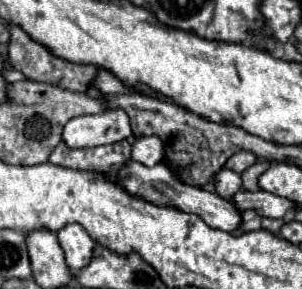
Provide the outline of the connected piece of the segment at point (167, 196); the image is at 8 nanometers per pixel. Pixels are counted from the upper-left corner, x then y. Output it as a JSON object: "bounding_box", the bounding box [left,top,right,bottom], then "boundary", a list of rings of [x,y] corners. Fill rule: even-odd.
{"bounding_box":[117,161,243,231],"boundary":[[[131,161],[127,167],[121,169],[119,173],[119,179],[117,183],[129,191],[131,195],[139,195],[151,203],[159,203],[159,205],[171,205],[171,207],[177,207],[185,213],[195,213],[199,215],[209,227],[217,227],[217,229],[223,229],[223,231],[233,231],[233,229],[239,229],[241,225],[241,215],[243,211],[235,207],[235,203],[231,201],[225,201],[221,199],[217,193],[209,193],[209,191],[203,191],[199,187],[193,187],[193,185],[185,185],[181,181],[177,181],[171,171],[165,167],[165,165],[155,165],[155,167],[143,167],[141,163],[135,163]]]}

